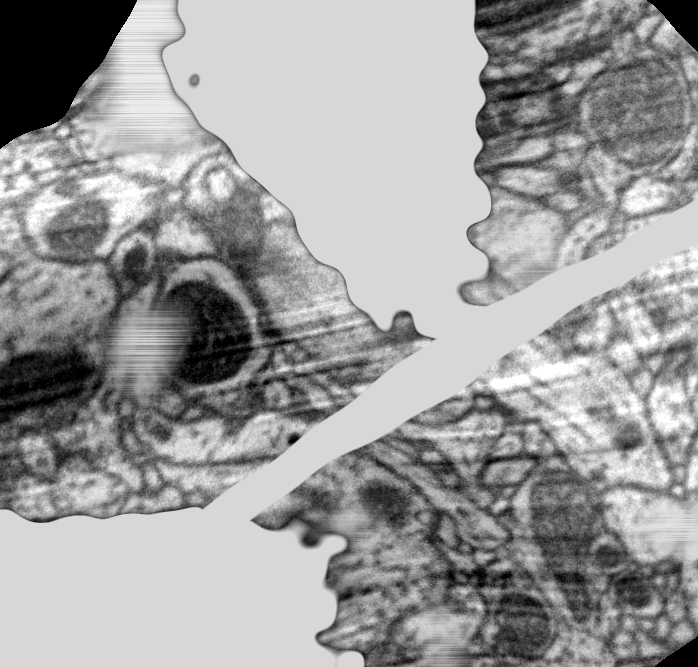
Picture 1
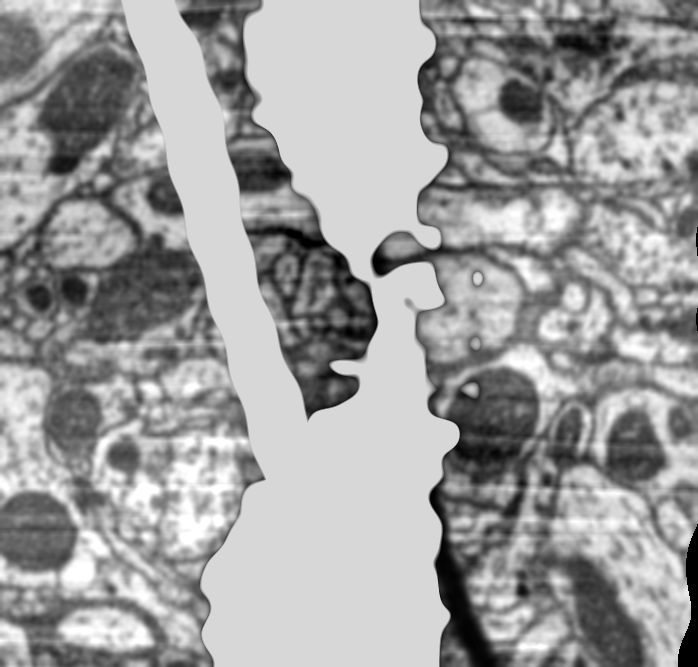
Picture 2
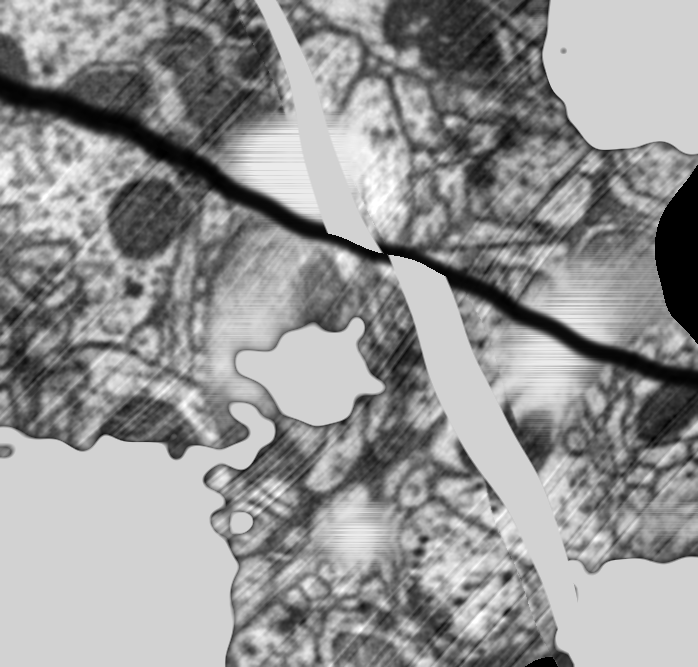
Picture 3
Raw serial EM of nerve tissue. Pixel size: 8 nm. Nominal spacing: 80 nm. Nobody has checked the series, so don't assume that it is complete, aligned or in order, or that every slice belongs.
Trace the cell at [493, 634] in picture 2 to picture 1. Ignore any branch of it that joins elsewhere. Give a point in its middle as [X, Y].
[36, 455]

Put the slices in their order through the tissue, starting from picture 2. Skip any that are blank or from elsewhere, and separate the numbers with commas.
2, 1, 3

